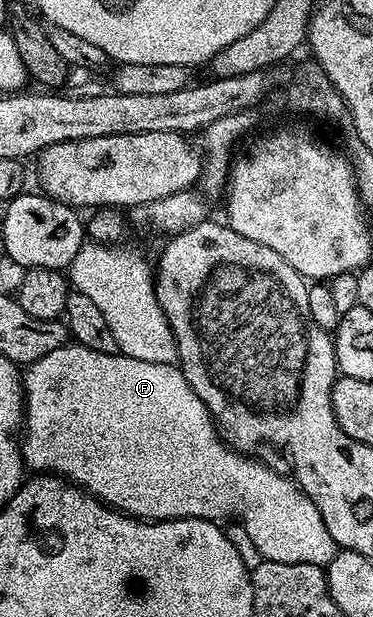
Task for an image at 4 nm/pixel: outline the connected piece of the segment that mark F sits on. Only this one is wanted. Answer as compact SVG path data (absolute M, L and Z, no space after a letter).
M68 343L57 347L57 351L49 351L49 355L26 366L21 377L21 388L25 406L25 440L22 442L21 452L23 464L28 470L39 475L65 477L72 485L78 485L86 489L88 493L92 493L104 505L110 505L120 513L128 513L131 517L137 517L144 521L168 521L169 519L196 517L219 523L222 522L222 517L232 517L243 528L244 535L251 540L252 547L260 553L258 556L264 561L313 563L325 567L335 558L337 552L335 540L333 535L329 535L329 531L326 530L325 521L321 519L321 511L317 511L313 499L306 497L302 489L291 478L282 477L268 465L256 461L254 457L249 457L246 453L230 448L223 440L219 430L215 428L215 422L211 420L211 413L205 407L205 403L201 403L201 399L197 399L197 391L193 391L193 387L189 387L178 364L149 363L140 359L124 357L120 352L102 353L93 351L84 345Z

